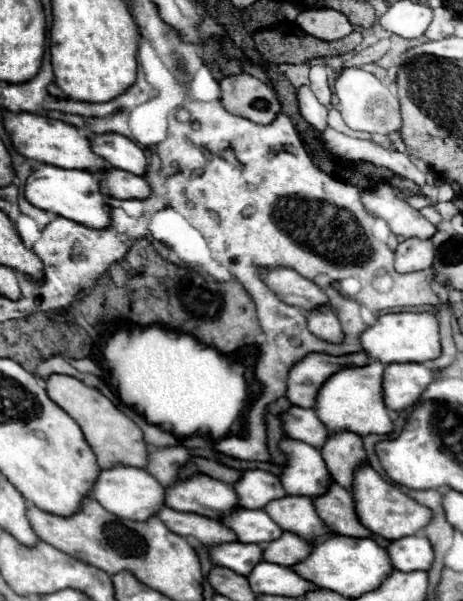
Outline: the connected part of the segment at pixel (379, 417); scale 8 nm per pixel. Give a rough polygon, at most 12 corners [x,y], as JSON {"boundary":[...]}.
{"boundary":[[382,362],[334,372],[316,398],[332,430],[392,432]]}

